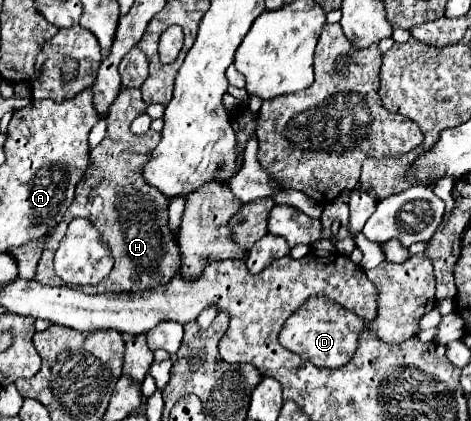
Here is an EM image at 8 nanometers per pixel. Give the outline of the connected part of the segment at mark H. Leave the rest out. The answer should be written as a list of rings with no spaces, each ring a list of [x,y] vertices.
[[[120,89],[118,97],[108,109],[106,115],[106,137],[102,143],[90,151],[90,165],[78,183],[76,197],[68,207],[63,220],[52,231],[48,245],[44,247],[40,265],[36,269],[36,279],[44,281],[44,285],[60,285],[60,277],[54,273],[54,253],[58,249],[68,225],[76,217],[90,219],[96,229],[102,233],[102,239],[112,249],[116,259],[110,275],[98,283],[86,287],[88,293],[104,293],[104,291],[124,291],[124,289],[144,289],[164,285],[170,281],[180,269],[180,247],[174,241],[168,229],[168,201],[156,193],[156,189],[144,185],[140,181],[140,165],[148,161],[148,153],[156,149],[160,143],[160,133],[148,131],[144,135],[132,135],[130,123],[146,111],[146,103],[142,101],[140,89]]]

